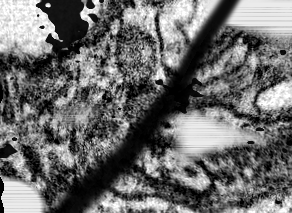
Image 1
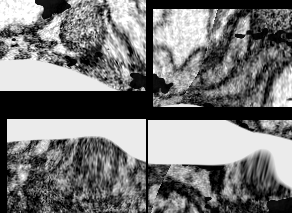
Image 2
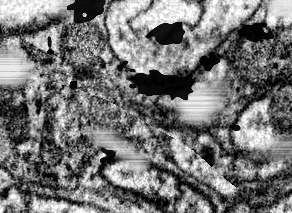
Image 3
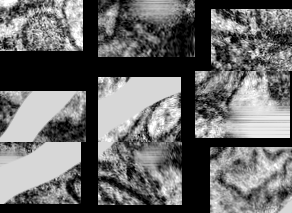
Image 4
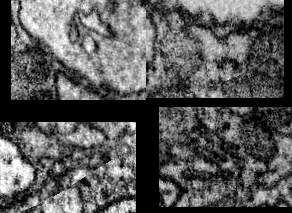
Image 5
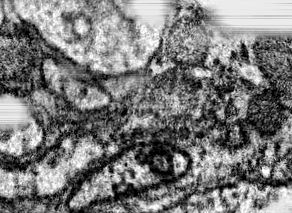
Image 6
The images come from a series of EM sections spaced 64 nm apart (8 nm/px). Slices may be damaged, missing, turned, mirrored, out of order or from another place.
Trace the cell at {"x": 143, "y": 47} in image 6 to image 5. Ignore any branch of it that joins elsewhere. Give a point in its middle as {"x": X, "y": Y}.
{"x": 51, "y": 15}

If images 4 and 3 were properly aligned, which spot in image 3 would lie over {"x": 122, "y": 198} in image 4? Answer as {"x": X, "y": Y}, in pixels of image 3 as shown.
{"x": 145, "y": 177}

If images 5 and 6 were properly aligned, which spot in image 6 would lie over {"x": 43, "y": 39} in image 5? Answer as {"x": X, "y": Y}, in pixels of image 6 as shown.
{"x": 32, "y": 16}

